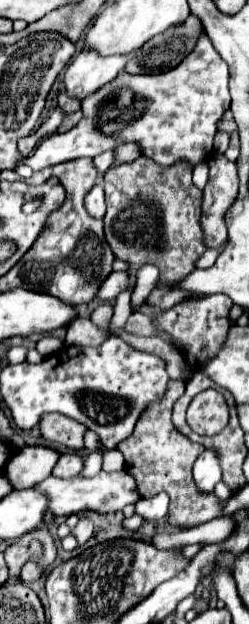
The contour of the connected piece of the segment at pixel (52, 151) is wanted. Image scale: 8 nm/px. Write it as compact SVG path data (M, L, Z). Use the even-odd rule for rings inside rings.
M202 34L192 50L192 54L188 54L176 68L162 72L162 74L142 74L142 76L132 76L132 74L118 74L112 82L108 82L106 86L102 86L96 94L88 96L82 100L82 112L84 118L68 132L64 134L50 134L44 140L40 140L40 144L34 148L34 152L17 163L17 166L28 165L32 170L42 170L60 162L68 162L68 160L76 160L82 156L94 158L98 154L102 154L104 150L116 148L124 142L138 142L142 144L142 154L156 160L162 166L170 166L178 160L188 160L192 164L206 160L212 154L212 138L216 134L216 122L220 120L220 116L224 114L224 110L228 110L230 106L230 94L228 94L228 66L226 62L220 58L220 54L214 50L214 46L210 44L210 38L206 34ZM122 94L130 94L132 102L134 102L134 112L124 112L124 116L116 118L116 120L108 120L102 122L100 116L104 114L106 106L110 104L118 104Z

